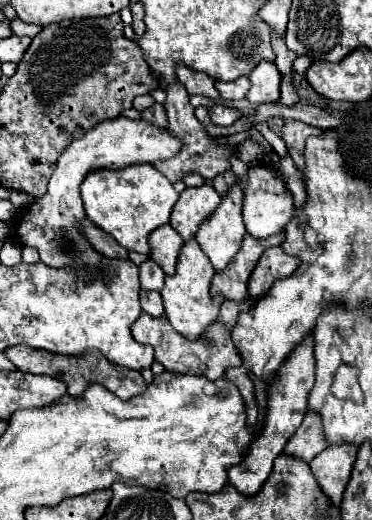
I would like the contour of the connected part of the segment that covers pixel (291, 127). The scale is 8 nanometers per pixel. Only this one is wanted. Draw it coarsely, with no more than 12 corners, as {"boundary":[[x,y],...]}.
{"boundary":[[284,121],[282,139],[304,177],[304,147],[324,131],[300,121]]}

